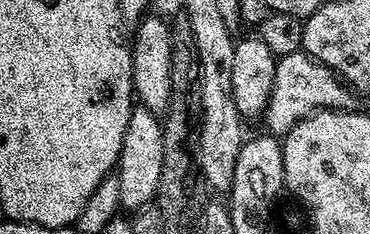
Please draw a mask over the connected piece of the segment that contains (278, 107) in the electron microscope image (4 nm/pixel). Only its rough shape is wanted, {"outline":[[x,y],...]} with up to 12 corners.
{"outline":[[301,50],[277,59],[262,121],[283,138],[314,110],[353,93]]}

